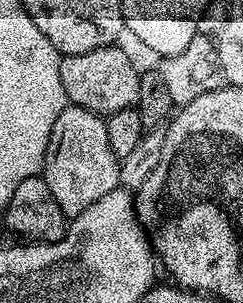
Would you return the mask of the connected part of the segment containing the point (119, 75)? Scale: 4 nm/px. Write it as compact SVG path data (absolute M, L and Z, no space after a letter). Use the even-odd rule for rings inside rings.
M122 45L65 56L60 65L60 81L64 85L66 99L73 106L83 107L103 117L135 106L140 93L139 68L134 68L129 53Z

